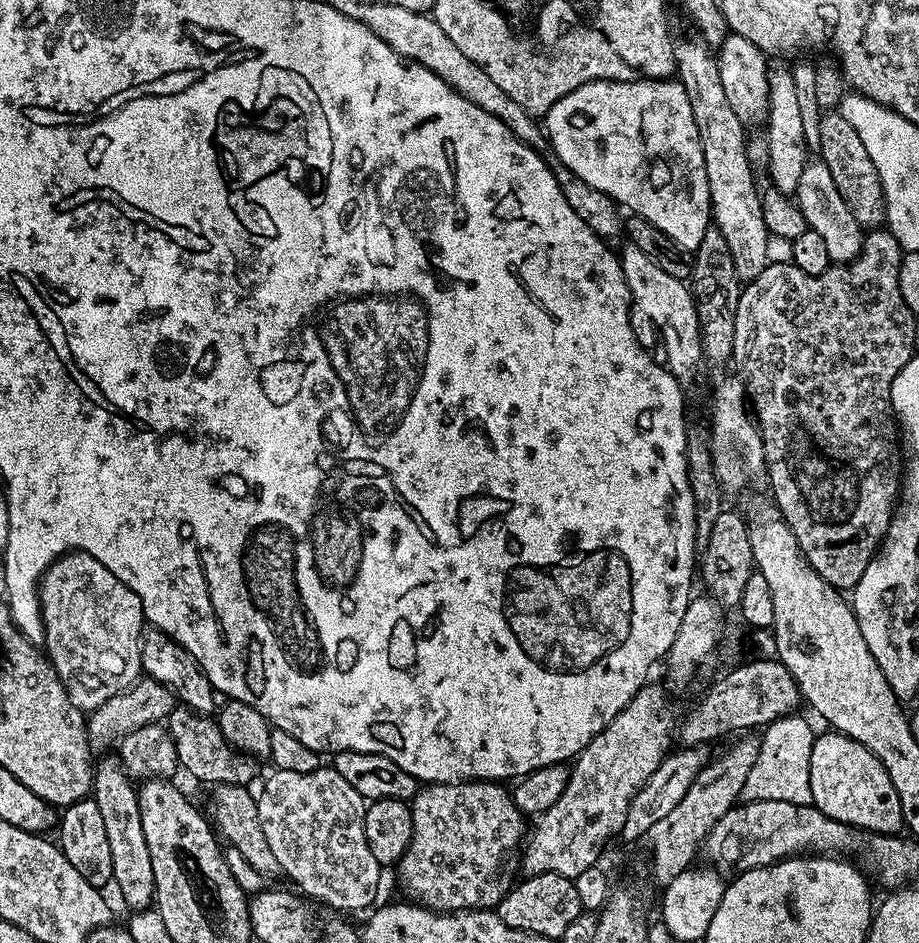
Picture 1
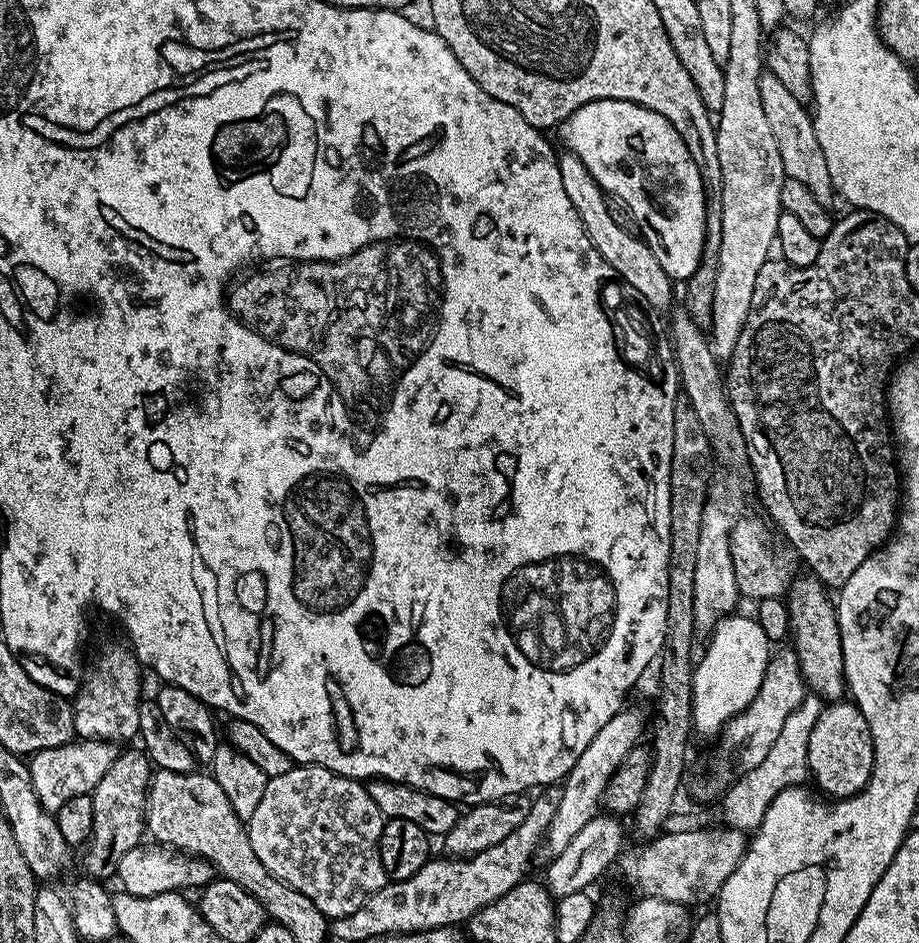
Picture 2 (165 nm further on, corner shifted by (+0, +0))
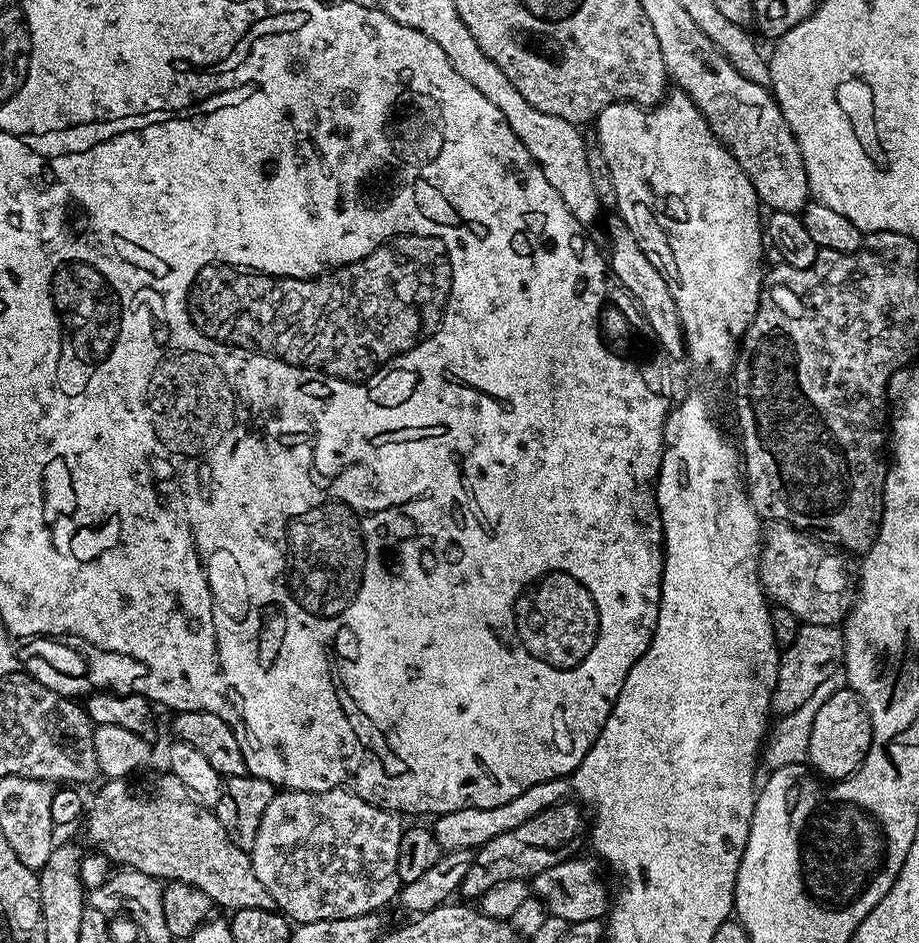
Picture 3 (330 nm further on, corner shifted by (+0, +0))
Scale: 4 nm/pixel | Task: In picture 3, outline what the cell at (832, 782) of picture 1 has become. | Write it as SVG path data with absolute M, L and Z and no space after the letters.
M845 686L838 690L838 694L830 694L830 698L826 698L822 706L818 706L818 714L814 714L814 730L810 730L808 764L821 777L829 776L824 777L829 781L844 780L850 773L860 769L860 764L870 750L871 741L872 723L864 701L853 688Z

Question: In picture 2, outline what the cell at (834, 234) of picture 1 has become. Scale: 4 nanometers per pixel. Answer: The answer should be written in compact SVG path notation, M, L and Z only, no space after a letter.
M765 71L760 77L760 93L762 94L762 110L766 110L766 118L770 121L770 130L774 130L774 139L778 141L778 154L782 154L782 166L787 179L802 182L813 192L818 202L826 205L833 203L834 185L830 178L830 169L826 166L826 154L822 154L822 146L818 146L818 134L814 130L811 111L805 101L794 98L774 74Z

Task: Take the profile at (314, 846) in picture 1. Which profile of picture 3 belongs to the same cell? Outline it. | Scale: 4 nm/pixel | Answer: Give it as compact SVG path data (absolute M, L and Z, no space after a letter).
M332 788L329 792L289 792L287 790L277 791L274 798L270 798L270 806L266 806L266 814L262 814L262 822L258 822L258 834L254 838L250 849L254 874L258 874L258 882L266 886L270 894L273 905L289 921L296 924L306 922L318 922L326 918L350 918L351 916L361 916L367 912L374 912L383 909L383 904L388 904L397 899L402 887L402 881L398 873L398 850L400 849L400 839L404 833L401 817L387 812L385 808L380 808L377 804L366 802L358 798L352 792L344 788Z

